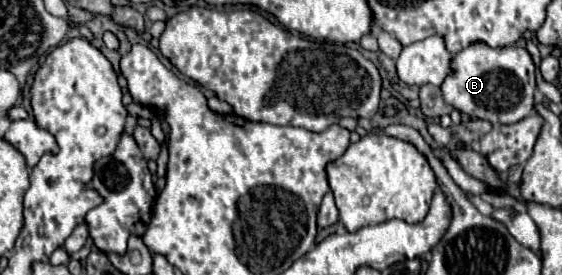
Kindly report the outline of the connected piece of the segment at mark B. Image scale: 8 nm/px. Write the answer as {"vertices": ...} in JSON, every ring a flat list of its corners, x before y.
{"vertices":[[473,42,473,46,453,56,453,74,445,78,441,90,449,106,471,118,489,120,491,124,515,124,533,108,535,66,525,48,489,48,485,42]]}

